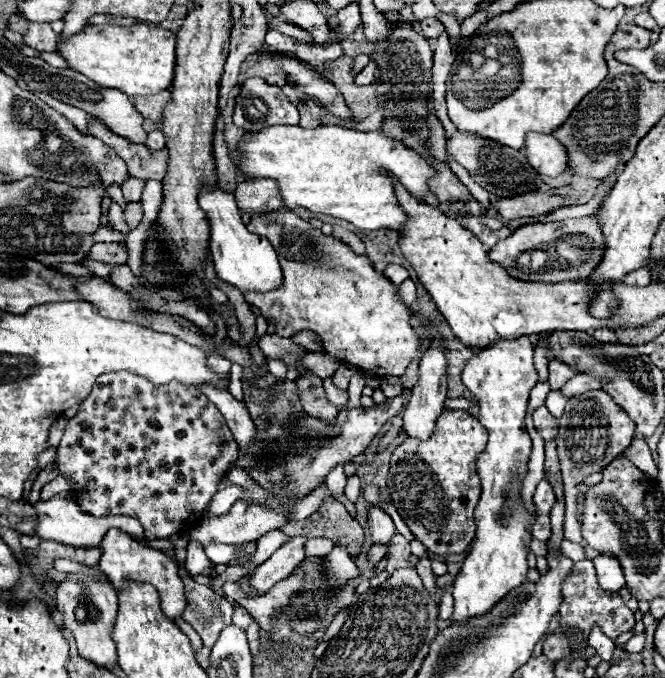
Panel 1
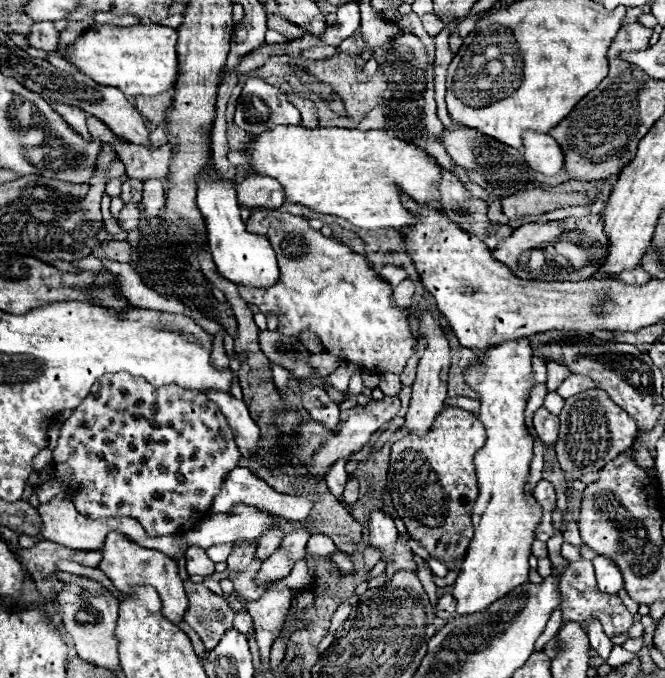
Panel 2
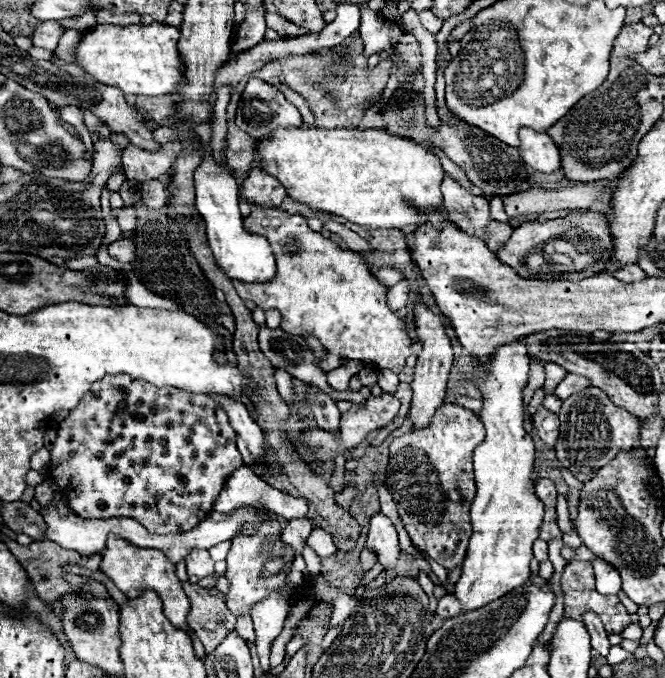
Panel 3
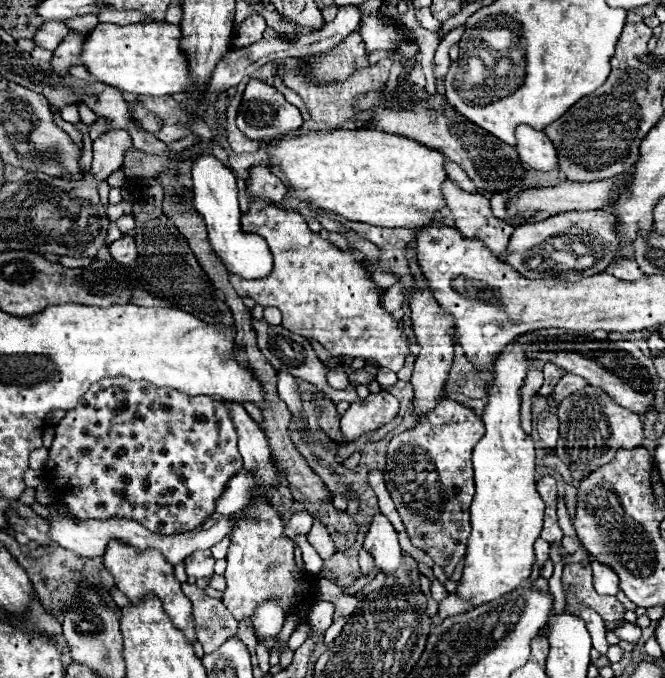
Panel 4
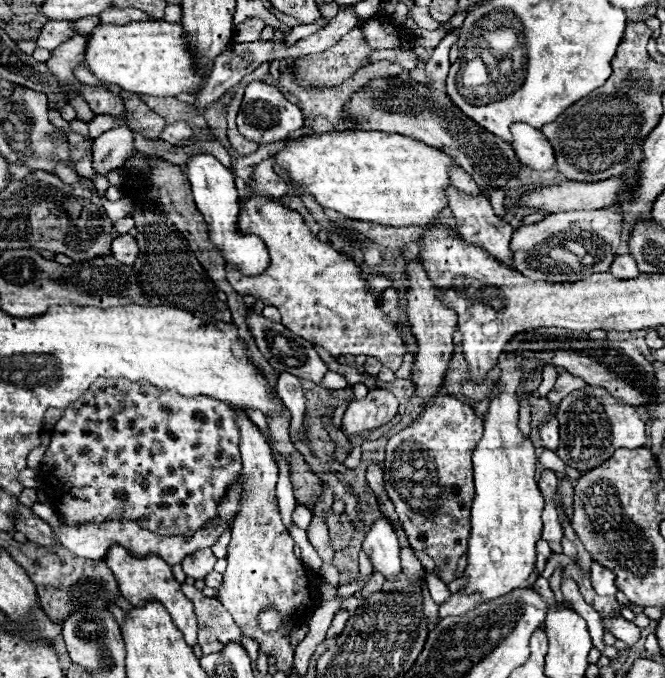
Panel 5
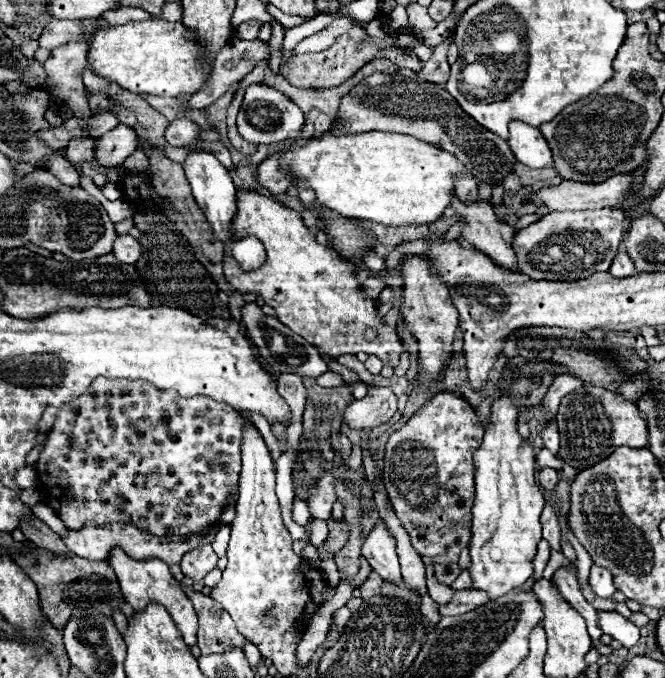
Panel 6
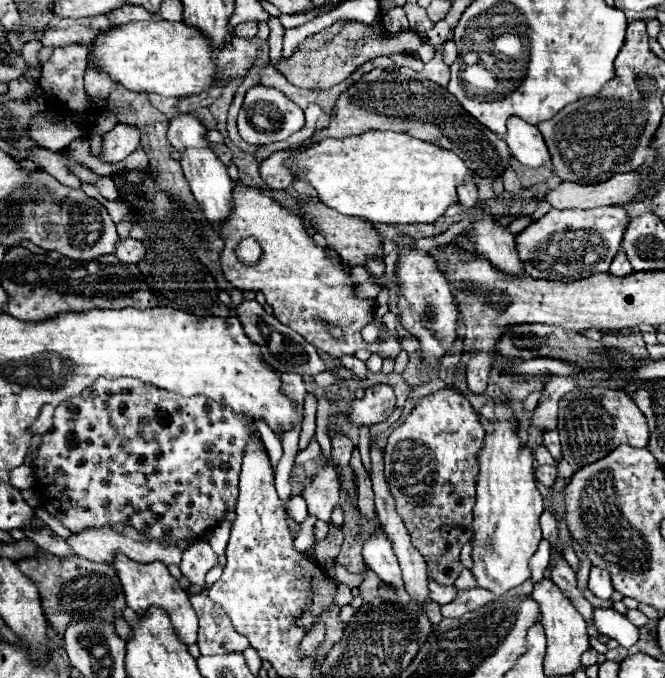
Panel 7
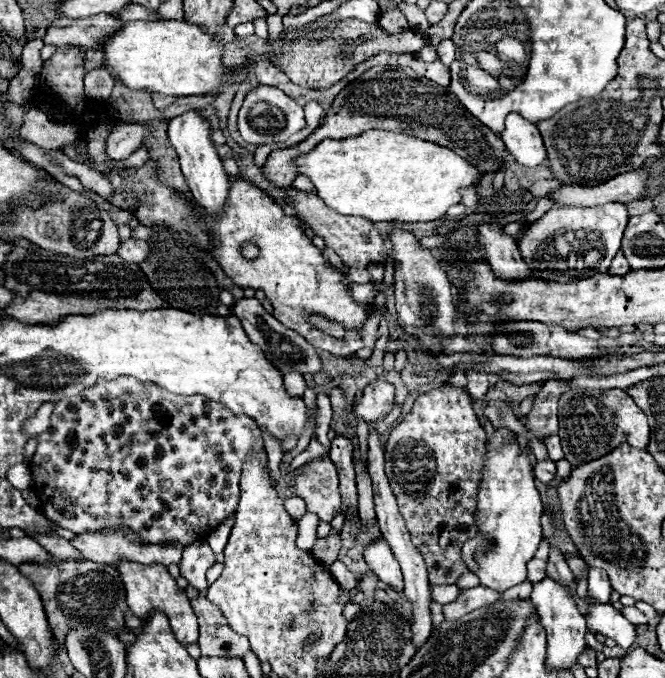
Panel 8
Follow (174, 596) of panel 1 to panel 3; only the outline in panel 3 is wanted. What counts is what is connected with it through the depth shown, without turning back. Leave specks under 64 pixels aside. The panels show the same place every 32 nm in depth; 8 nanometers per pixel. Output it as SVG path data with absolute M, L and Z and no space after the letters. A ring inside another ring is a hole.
M110 536L102 554L102 570L112 578L112 582L118 586L118 590L122 590L128 598L138 598L142 590L154 590L162 602L164 602L164 614L168 616L168 620L176 626L188 632L188 636L192 634L192 628L188 624L188 612L190 612L190 600L186 598L184 590L182 590L182 582L176 578L176 568L174 564L160 552L160 550L152 550L152 548L136 548L132 544L128 544L122 538Z

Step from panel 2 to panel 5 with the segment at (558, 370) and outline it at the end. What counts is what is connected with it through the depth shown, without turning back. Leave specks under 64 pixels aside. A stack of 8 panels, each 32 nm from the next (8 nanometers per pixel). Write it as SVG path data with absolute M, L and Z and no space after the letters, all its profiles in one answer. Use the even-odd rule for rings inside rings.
M546 366L544 372L542 372L542 384L538 386L538 390L532 392L532 400L536 398L544 398L544 394L548 394L552 390L552 384L556 382L558 374L556 374L556 368L554 366Z

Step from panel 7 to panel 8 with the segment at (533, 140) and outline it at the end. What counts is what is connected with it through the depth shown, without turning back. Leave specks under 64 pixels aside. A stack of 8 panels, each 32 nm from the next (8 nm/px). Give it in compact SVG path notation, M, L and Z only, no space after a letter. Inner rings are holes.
M512 112L506 118L506 126L502 132L502 140L506 144L506 150L528 168L534 168L542 162L546 162L546 150L542 144L542 136L536 128L536 124L520 118L520 114Z

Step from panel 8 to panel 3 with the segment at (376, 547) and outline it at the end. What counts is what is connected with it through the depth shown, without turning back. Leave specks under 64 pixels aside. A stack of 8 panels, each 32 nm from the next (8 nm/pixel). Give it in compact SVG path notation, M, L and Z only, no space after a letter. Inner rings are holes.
M384 514L372 516L370 532L366 538L366 548L378 556L378 564L382 564L384 570L390 570L398 564L398 556L400 556L398 532Z

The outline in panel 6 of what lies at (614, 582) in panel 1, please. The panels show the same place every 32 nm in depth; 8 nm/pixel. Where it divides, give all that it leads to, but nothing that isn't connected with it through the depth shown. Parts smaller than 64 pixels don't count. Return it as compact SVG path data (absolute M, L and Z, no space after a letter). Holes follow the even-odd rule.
M592 566L590 570L590 588L600 598L610 598L616 592L616 588L612 586L612 574L608 574L608 570L600 566Z

